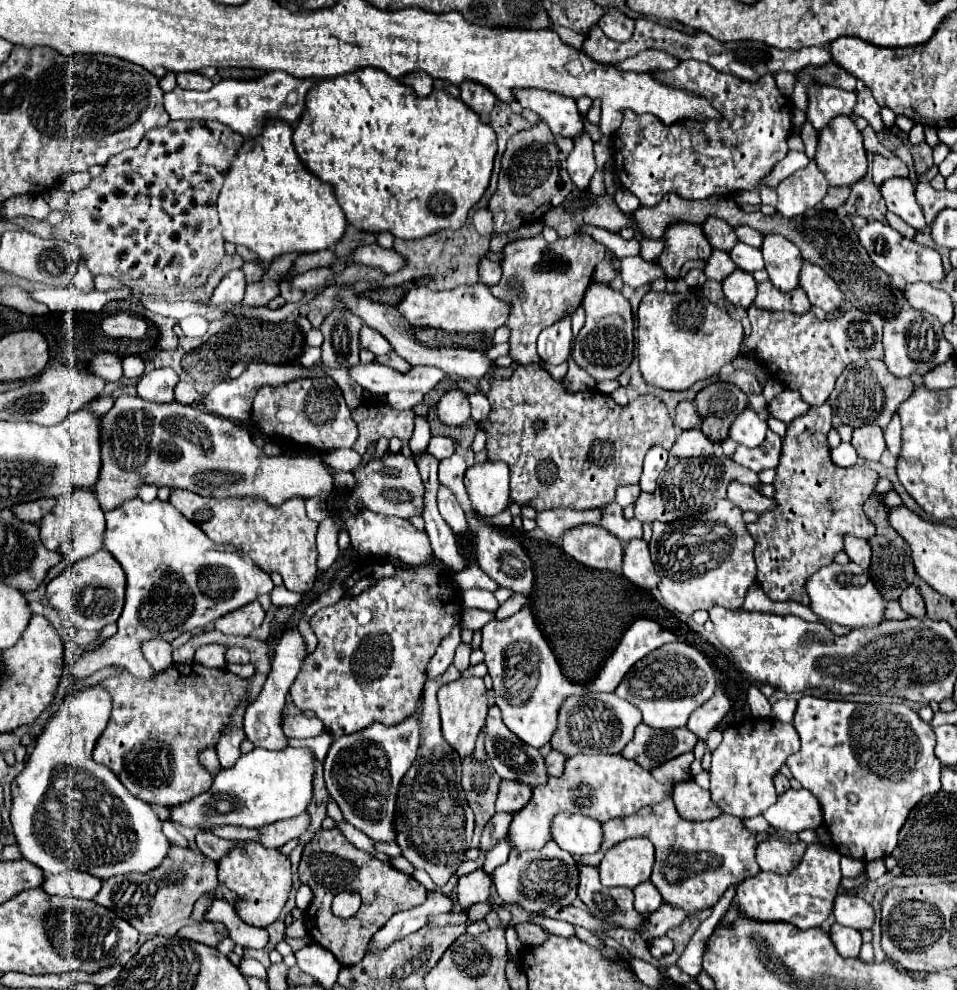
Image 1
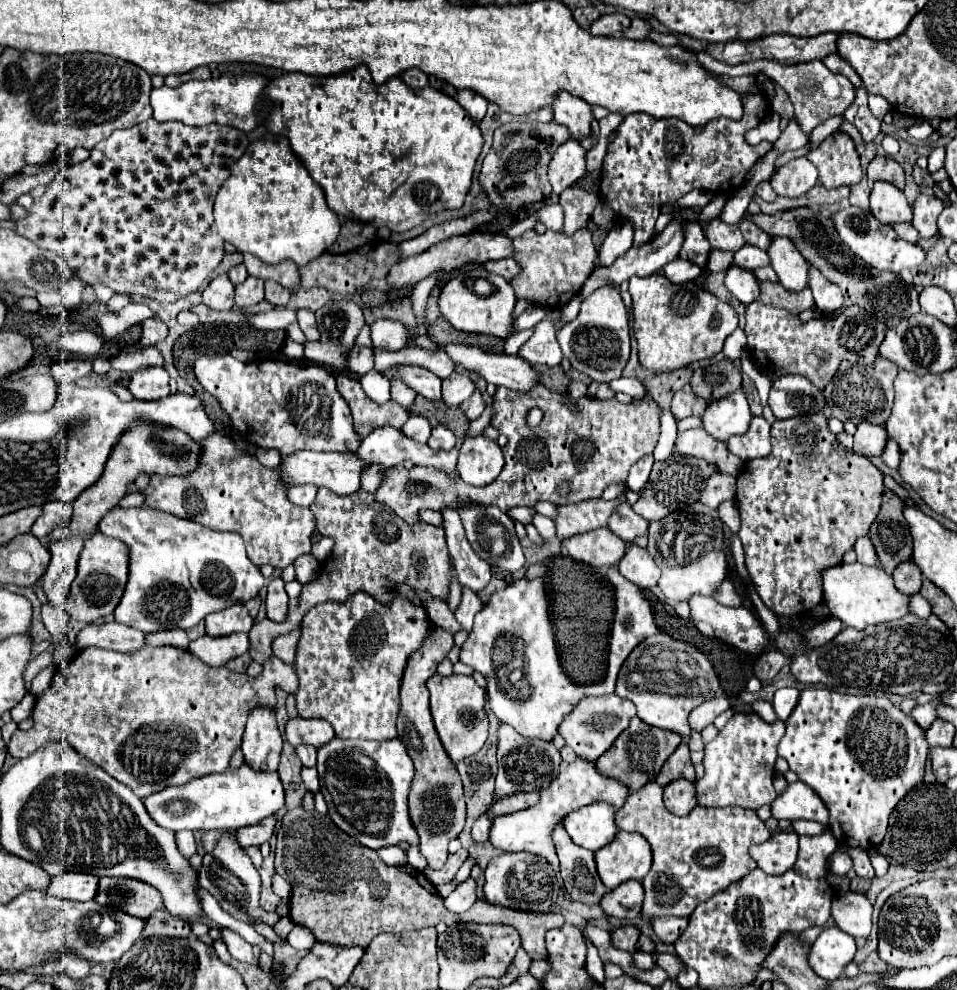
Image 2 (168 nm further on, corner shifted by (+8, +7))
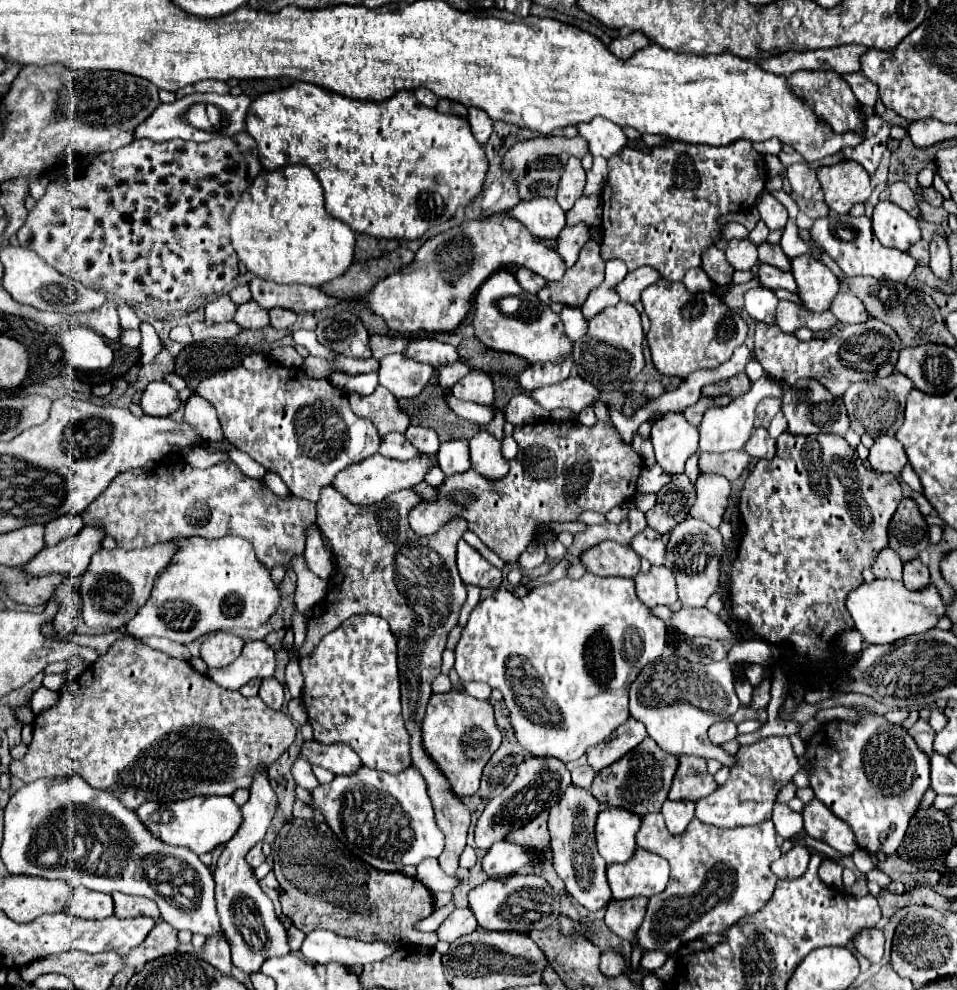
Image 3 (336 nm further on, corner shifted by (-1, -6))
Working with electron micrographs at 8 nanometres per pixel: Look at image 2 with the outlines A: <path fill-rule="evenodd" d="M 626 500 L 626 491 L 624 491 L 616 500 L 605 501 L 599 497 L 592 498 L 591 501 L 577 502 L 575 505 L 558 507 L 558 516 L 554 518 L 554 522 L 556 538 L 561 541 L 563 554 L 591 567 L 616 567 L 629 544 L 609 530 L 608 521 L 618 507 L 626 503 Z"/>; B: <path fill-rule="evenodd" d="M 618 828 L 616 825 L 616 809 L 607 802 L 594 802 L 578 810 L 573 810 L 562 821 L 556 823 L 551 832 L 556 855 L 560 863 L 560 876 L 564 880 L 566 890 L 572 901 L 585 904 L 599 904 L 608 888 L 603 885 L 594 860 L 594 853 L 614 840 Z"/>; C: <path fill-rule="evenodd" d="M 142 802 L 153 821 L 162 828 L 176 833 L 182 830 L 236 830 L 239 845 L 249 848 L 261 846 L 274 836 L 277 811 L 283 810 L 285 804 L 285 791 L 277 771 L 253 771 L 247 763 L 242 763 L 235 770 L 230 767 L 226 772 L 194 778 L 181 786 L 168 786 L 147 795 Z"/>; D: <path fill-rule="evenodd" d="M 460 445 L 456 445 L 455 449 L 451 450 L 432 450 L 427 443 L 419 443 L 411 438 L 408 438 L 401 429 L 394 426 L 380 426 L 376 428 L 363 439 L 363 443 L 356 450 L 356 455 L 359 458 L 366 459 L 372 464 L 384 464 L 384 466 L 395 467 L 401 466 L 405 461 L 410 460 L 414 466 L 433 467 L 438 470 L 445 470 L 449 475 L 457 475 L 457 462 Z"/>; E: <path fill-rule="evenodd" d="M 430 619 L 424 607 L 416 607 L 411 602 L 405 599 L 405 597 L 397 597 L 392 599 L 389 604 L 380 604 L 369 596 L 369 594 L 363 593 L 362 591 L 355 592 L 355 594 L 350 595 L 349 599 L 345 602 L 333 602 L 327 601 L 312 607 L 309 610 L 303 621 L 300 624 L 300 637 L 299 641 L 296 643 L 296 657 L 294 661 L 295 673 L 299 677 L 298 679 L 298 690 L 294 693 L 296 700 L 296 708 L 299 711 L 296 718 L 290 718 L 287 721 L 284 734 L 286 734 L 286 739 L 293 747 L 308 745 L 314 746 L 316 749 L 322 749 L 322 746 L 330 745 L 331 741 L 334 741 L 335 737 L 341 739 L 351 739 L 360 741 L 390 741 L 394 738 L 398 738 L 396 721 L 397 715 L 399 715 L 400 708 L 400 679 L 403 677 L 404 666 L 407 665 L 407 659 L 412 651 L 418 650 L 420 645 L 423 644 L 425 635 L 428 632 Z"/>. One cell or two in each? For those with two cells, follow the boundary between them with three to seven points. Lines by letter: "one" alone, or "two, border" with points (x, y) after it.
A: two, border (607, 527), (601, 526), (585, 533), (577, 533), (574, 536), (565, 537), (561, 541)
B: two, border (562, 820), (566, 833), (578, 845), (594, 852)
C: two, border (276, 815), (273, 814), (250, 825), (244, 825), (236, 831)
D: one
E: two, border (299, 716), (304, 718), (321, 717), (332, 727), (336, 736)

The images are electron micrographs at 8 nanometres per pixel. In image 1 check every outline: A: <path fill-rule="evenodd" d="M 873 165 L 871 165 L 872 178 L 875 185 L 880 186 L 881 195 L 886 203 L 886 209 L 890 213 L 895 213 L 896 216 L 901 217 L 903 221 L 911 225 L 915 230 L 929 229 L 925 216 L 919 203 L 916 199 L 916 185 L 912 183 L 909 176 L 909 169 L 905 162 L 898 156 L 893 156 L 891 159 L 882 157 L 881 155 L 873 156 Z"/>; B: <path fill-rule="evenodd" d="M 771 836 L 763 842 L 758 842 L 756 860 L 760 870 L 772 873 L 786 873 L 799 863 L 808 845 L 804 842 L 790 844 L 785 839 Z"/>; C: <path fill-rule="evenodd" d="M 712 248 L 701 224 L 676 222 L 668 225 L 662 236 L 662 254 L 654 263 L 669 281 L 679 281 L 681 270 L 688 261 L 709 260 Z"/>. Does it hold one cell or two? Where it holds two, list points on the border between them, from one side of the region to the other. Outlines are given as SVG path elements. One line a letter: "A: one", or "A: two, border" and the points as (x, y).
A: two, border (907, 176), (888, 178), (880, 186)
B: one
C: one

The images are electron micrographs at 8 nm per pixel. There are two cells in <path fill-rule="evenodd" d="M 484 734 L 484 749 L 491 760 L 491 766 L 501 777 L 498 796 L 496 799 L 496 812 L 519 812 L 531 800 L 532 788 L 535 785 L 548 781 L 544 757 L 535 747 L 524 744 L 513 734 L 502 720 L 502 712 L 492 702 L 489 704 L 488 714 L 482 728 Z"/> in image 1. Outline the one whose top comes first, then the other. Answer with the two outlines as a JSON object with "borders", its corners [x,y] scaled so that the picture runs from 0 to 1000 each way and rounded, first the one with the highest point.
{"borders":[[[[517,709],[511,711],[504,739],[507,740],[507,760],[510,761],[514,776],[517,777],[524,787],[544,789],[554,793],[555,796],[573,789],[567,763],[559,755],[554,755],[554,753],[544,749],[538,741],[530,736],[525,727],[525,719]]],[[[522,789],[518,807],[518,820],[542,820],[555,808],[556,796],[544,789]]]]}

